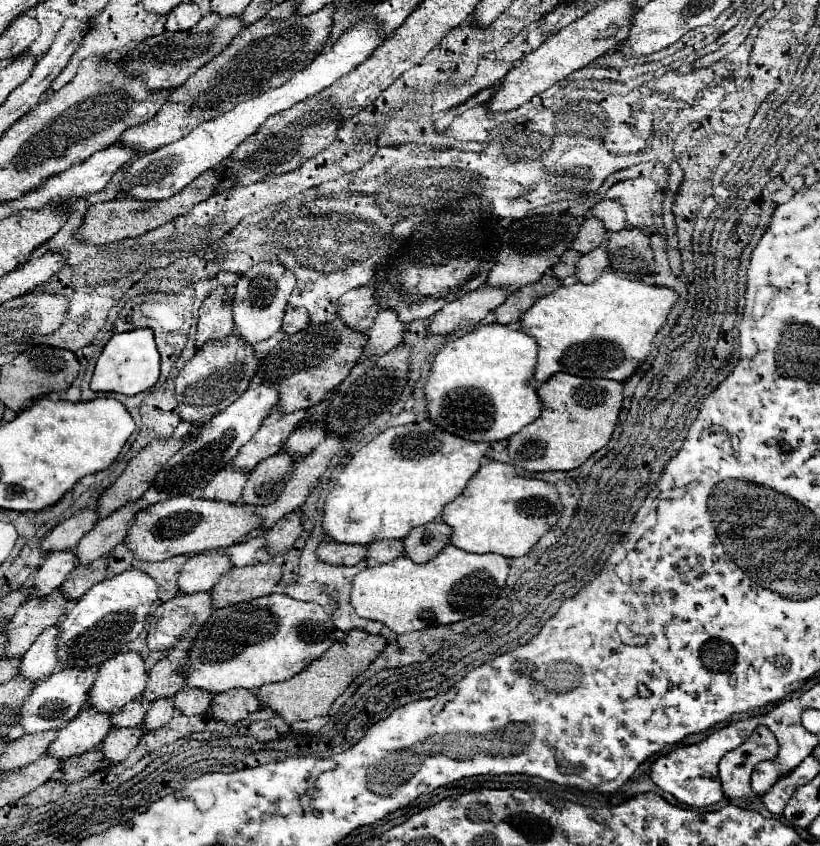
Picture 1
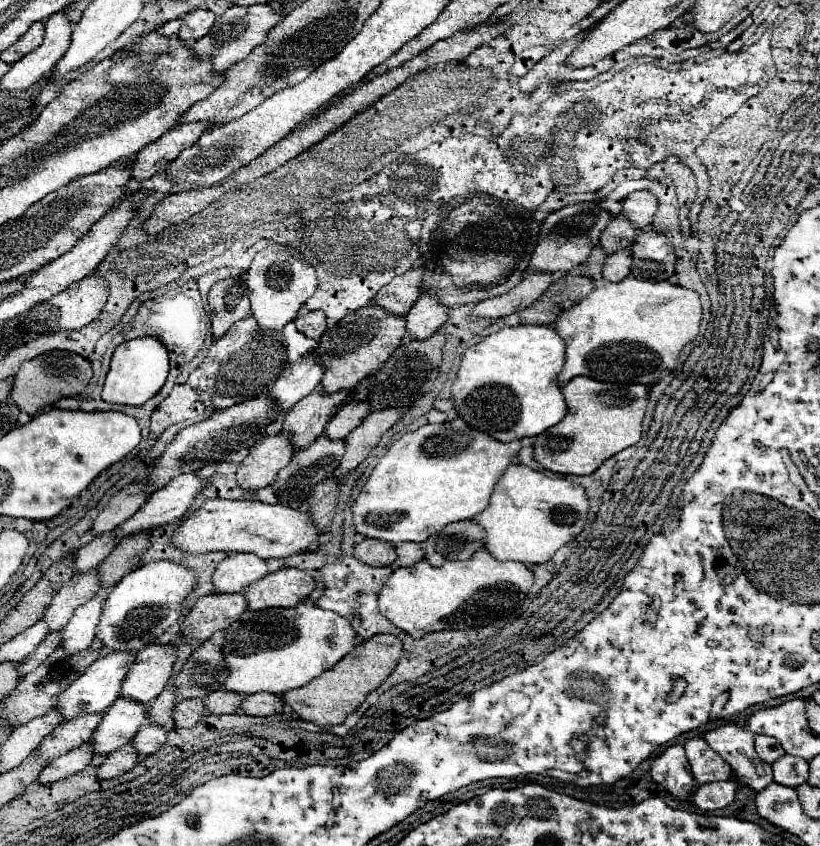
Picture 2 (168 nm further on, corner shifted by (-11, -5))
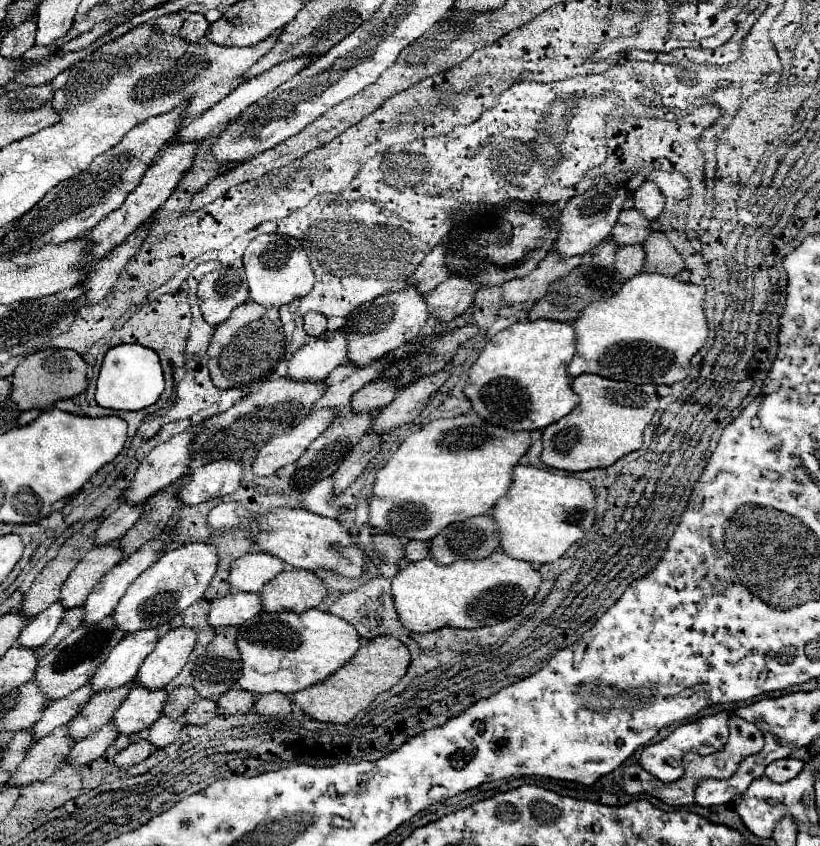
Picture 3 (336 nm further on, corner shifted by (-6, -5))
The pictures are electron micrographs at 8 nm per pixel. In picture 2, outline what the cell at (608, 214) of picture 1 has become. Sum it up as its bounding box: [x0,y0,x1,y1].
[622,191,658,229]

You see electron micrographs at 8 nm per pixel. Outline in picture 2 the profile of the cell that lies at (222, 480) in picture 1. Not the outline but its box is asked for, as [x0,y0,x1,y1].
[236,433,296,491]

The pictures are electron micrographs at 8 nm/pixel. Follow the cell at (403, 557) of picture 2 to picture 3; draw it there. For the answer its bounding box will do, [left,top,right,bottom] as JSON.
[405,541,429,561]

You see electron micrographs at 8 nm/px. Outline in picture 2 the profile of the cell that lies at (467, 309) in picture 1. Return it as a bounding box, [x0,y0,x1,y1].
[472,273,552,317]

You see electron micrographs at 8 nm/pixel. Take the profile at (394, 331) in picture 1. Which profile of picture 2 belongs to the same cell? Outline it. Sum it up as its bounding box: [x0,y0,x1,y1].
[406,293,450,339]

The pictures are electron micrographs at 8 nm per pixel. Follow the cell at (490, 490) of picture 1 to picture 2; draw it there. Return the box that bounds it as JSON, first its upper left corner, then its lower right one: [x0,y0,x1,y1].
[476,465,588,565]

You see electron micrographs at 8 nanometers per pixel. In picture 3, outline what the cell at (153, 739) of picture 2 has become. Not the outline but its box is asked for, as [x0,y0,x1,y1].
[147,715,183,749]

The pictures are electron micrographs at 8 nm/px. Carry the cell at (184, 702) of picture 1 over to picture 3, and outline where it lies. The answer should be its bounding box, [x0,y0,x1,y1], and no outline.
[217,691,255,715]

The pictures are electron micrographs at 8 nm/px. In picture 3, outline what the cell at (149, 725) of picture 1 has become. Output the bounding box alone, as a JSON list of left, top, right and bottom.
[183,699,217,725]

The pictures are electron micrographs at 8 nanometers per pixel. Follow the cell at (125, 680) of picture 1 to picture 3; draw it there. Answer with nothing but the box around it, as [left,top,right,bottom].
[135,627,195,689]

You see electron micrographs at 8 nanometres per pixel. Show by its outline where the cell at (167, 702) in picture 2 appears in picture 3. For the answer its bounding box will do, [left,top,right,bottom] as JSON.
[163,685,199,719]

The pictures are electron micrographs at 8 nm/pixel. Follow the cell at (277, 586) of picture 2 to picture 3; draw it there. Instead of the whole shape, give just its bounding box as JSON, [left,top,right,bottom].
[261,569,327,613]

